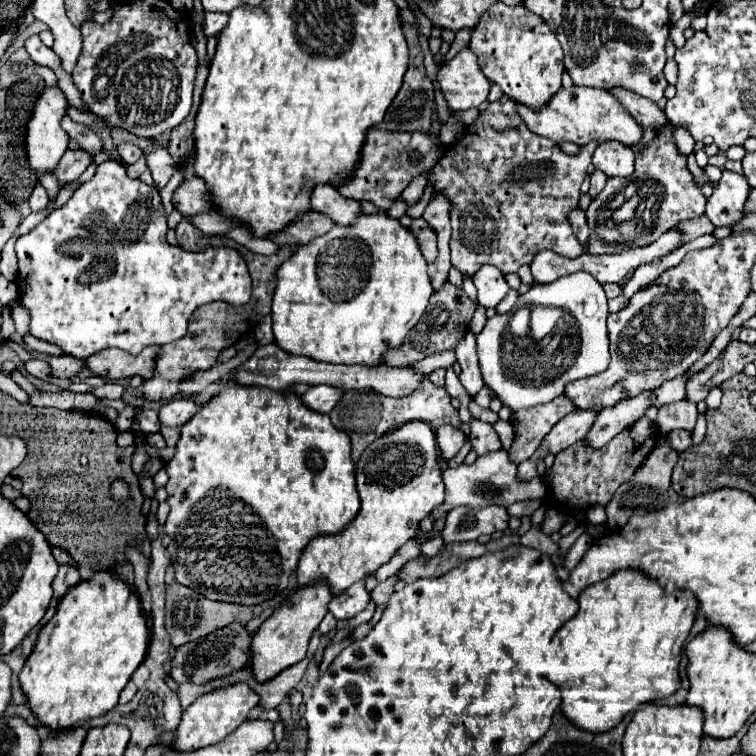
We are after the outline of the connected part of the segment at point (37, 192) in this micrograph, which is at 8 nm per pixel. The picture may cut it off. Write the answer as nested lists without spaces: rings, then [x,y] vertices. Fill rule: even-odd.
[[[36,185],[34,191],[32,191],[32,195],[30,195],[30,199],[28,199],[28,203],[30,203],[30,209],[32,209],[32,211],[42,211],[42,209],[46,209],[46,205],[48,205],[46,189],[44,189],[42,185]]]

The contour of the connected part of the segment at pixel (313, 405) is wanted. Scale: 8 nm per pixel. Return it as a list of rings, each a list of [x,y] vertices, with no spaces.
[[[316,385],[316,387],[310,387],[300,399],[304,401],[304,405],[308,405],[316,413],[330,413],[336,401],[340,401],[342,393],[344,391],[334,389],[330,385]]]

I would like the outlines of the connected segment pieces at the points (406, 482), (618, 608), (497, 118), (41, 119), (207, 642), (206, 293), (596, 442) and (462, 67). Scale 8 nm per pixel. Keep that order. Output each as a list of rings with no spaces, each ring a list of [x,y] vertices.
[[[410,421],[396,431],[378,437],[356,465],[356,487],[360,493],[360,513],[336,535],[314,537],[304,549],[296,577],[298,587],[326,583],[330,593],[344,593],[352,583],[376,573],[406,541],[416,537],[418,523],[444,501],[436,435],[428,423]]]
[[[622,569],[622,571],[614,573],[612,577],[608,577],[606,581],[586,587],[582,591],[582,595],[578,597],[578,605],[580,605],[578,613],[564,627],[558,629],[558,633],[552,637],[552,643],[548,643],[544,647],[544,657],[536,665],[538,675],[548,677],[548,681],[554,683],[560,689],[560,709],[562,709],[564,717],[568,717],[568,721],[572,721],[572,725],[580,725],[580,729],[588,729],[590,733],[602,733],[602,731],[614,729],[624,719],[624,715],[634,711],[638,705],[652,703],[656,699],[664,699],[664,697],[668,697],[668,695],[672,695],[674,691],[680,689],[678,665],[680,665],[680,657],[682,657],[686,637],[688,637],[688,633],[690,633],[692,625],[694,625],[694,615],[696,615],[696,605],[698,605],[698,601],[694,599],[694,595],[690,591],[682,591],[678,595],[678,601],[666,601],[666,593],[656,581],[650,581],[650,577],[644,577],[644,573],[640,573],[640,571]]]
[[[502,95],[498,101],[490,103],[488,109],[482,111],[472,125],[468,125],[464,137],[458,139],[450,151],[446,147],[444,157],[428,175],[428,183],[434,185],[434,191],[446,195],[452,205],[452,267],[456,267],[462,275],[472,277],[482,265],[494,265],[506,275],[516,273],[522,265],[528,265],[542,249],[552,249],[568,259],[582,255],[584,249],[568,225],[568,213],[578,207],[580,185],[586,177],[594,149],[596,145],[590,143],[580,149],[578,157],[566,155],[558,145],[554,145],[554,141],[532,133],[524,125],[516,103],[510,97]]]
[[[44,87],[44,91],[40,93],[34,109],[32,109],[32,117],[28,119],[26,125],[26,135],[24,135],[24,143],[26,143],[26,159],[28,165],[34,173],[44,175],[44,173],[54,173],[58,161],[62,159],[62,155],[68,149],[68,133],[62,129],[60,121],[68,111],[68,99],[66,95],[58,89],[58,87]]]
[[[232,623],[226,629],[218,629],[210,635],[206,635],[206,637],[202,637],[200,641],[186,643],[186,645],[176,649],[176,655],[172,659],[170,677],[176,683],[190,681],[190,683],[196,683],[196,685],[204,685],[208,681],[232,675],[234,671],[248,665],[248,661],[250,661],[250,651],[248,651],[250,649],[250,639],[252,637],[246,633],[244,625],[240,625],[240,623],[234,625]]]
[[[106,161],[106,163],[98,165],[96,175],[90,181],[86,181],[84,185],[80,185],[64,207],[52,211],[38,227],[34,227],[30,233],[22,235],[16,241],[16,253],[18,253],[18,279],[16,279],[16,283],[20,289],[20,303],[30,311],[30,317],[32,317],[30,333],[36,339],[42,339],[42,341],[62,347],[64,353],[78,357],[78,359],[88,359],[90,355],[94,355],[102,349],[110,349],[110,347],[118,347],[118,349],[124,349],[132,355],[138,355],[144,347],[166,345],[166,343],[172,343],[172,341],[184,337],[192,311],[204,303],[212,303],[212,301],[226,301],[230,305],[244,305],[244,301],[248,303],[248,299],[252,295],[252,283],[250,283],[250,275],[248,275],[248,265],[240,257],[238,251],[234,251],[230,247],[218,247],[218,249],[206,247],[200,253],[192,253],[192,251],[168,245],[166,231],[168,231],[166,213],[164,213],[164,205],[162,205],[162,199],[160,199],[160,193],[156,187],[150,187],[150,185],[142,183],[140,179],[130,179],[126,175],[126,167],[116,161]]]
[[[650,391],[628,401],[620,401],[616,407],[602,409],[596,415],[596,421],[592,423],[592,431],[588,431],[588,437],[584,437],[584,443],[592,449],[604,447],[622,429],[626,429],[642,417],[642,413],[648,409],[648,397]]]
[[[462,49],[450,63],[440,65],[438,83],[452,111],[478,107],[490,93],[490,81],[480,71],[478,57],[470,49]]]

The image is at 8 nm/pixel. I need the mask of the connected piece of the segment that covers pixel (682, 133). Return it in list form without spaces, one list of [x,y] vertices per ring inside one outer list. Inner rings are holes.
[[[674,127],[674,143],[678,145],[680,155],[684,155],[684,157],[688,157],[688,155],[692,155],[692,153],[696,151],[696,149],[694,149],[696,141],[692,139],[692,135],[690,135],[686,129]]]

